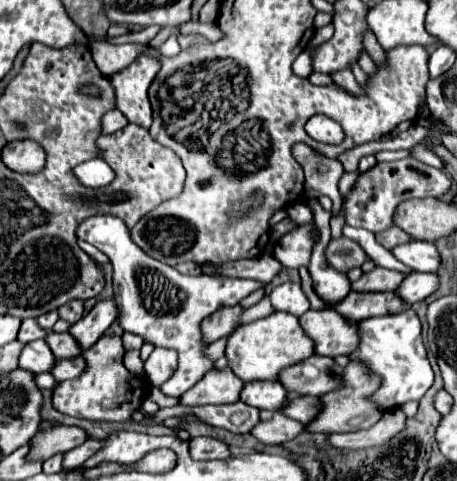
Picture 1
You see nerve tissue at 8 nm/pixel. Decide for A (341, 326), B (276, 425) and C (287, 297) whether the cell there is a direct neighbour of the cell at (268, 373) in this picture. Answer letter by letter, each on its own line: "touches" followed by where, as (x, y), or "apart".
A: touches (307, 335)
B: apart
C: touches (287, 312)

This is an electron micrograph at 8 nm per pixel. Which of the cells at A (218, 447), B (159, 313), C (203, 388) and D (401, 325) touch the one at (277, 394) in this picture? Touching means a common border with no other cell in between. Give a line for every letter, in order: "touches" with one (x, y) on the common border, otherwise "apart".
A: apart
B: apart
C: touches (241, 390)
D: apart

